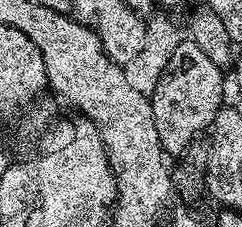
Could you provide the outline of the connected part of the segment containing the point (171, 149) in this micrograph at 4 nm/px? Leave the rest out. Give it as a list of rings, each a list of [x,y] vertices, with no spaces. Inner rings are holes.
[[[183,40],[172,59],[159,75],[156,88],[149,95],[153,108],[153,124],[157,124],[157,140],[161,140],[164,155],[183,155],[196,140],[214,127],[215,117],[223,99],[224,71],[197,44]]]

